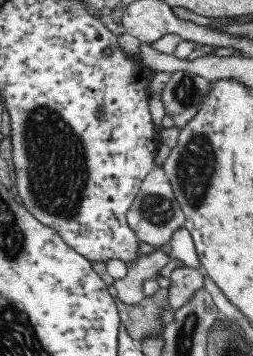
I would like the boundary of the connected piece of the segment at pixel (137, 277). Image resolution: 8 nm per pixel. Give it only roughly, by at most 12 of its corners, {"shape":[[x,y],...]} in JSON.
{"shape":[[160,250],[126,262],[127,273],[113,282],[126,305],[146,296],[144,283],[172,258]]}

